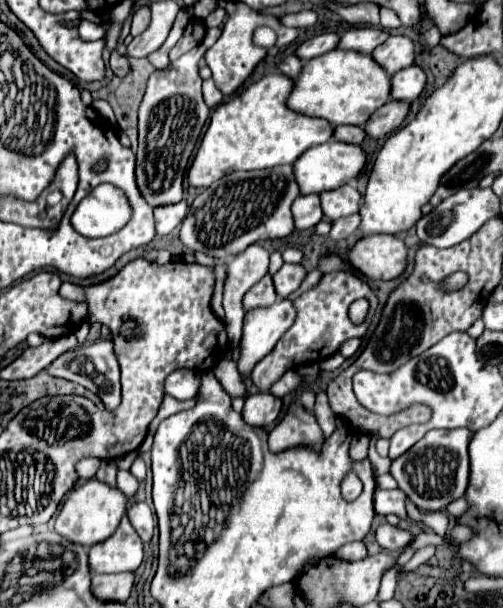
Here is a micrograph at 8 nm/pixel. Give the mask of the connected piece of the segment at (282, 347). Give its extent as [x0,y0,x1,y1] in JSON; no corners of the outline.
[251,273,377,391]

